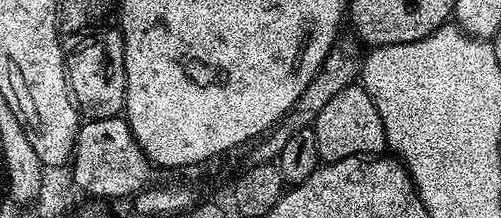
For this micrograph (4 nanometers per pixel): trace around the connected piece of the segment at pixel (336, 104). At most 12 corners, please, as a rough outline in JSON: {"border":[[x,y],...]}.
{"border":[[358,84],[312,128],[323,163],[387,149],[380,112]]}

